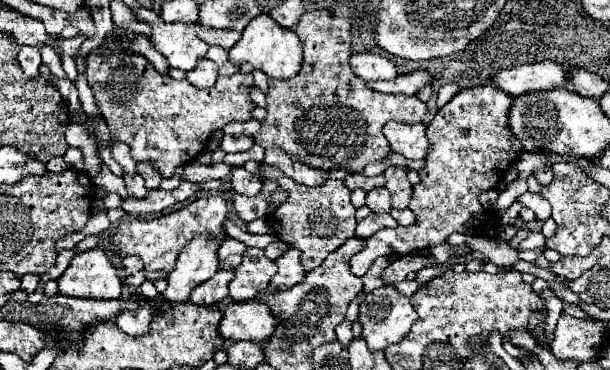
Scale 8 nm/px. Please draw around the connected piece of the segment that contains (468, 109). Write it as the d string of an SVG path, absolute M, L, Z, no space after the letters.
M481 85L481 87L471 87L461 93L457 93L443 109L437 111L435 119L427 127L427 139L429 139L429 151L425 157L425 167L419 171L421 183L413 187L413 199L409 201L409 209L415 211L417 223L413 227L395 227L395 229L381 229L375 235L367 239L367 245L361 253L357 253L351 259L351 273L357 277L363 277L371 263L377 257L389 257L389 255L407 255L407 253L417 253L431 249L435 245L445 243L445 239L451 233L471 233L465 229L465 223L473 217L485 215L485 209L479 203L479 193L493 189L503 173L511 167L511 163L519 157L523 151L523 145L513 139L513 133L509 129L509 111L513 105L513 97L505 93L499 87L493 85Z

